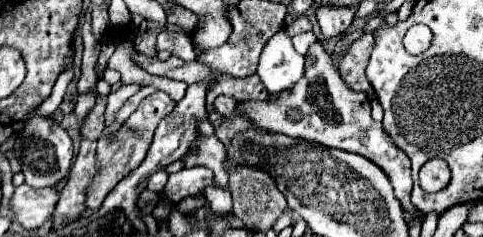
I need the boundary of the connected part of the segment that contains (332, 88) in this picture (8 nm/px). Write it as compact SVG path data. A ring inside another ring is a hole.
M321 42L311 44L305 60L307 60L305 76L299 80L299 84L295 84L295 88L285 90L283 94L279 94L277 100L239 104L239 114L247 116L259 128L265 128L269 132L303 138L303 140L317 142L317 144L323 144L329 148L357 152L365 158L373 160L389 176L395 196L401 200L401 206L405 210L405 220L409 220L411 212L415 210L415 206L409 202L409 194L413 188L411 160L407 158L407 154L403 154L403 150L399 150L391 142L391 138L383 130L381 122L375 122L371 118L369 98L363 92L351 90L343 82L343 78L339 76L337 68L331 62L329 52L321 46Z

